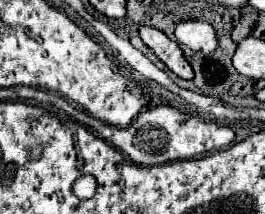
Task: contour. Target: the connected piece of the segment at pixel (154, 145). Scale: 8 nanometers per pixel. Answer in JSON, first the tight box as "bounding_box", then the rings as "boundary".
{"bounding_box":[24,87,234,167],"boundary":[[[26,87],[24,89],[24,99],[46,101],[46,103],[52,103],[52,105],[60,107],[70,117],[76,117],[80,123],[88,125],[88,129],[92,133],[96,133],[98,137],[102,137],[104,141],[112,143],[116,149],[126,153],[132,163],[144,165],[144,167],[148,167],[148,165],[162,165],[162,163],[170,163],[170,161],[202,157],[208,151],[218,151],[218,149],[228,147],[232,143],[232,139],[234,139],[234,131],[230,127],[224,127],[224,125],[218,125],[218,123],[212,123],[212,121],[200,121],[196,117],[180,113],[174,107],[154,107],[154,109],[148,109],[146,113],[140,113],[136,117],[136,121],[130,123],[130,127],[118,129],[118,127],[110,127],[110,125],[90,117],[88,113],[78,111],[74,105],[70,105],[66,99],[62,99],[56,93],[48,93],[48,91]]]}

